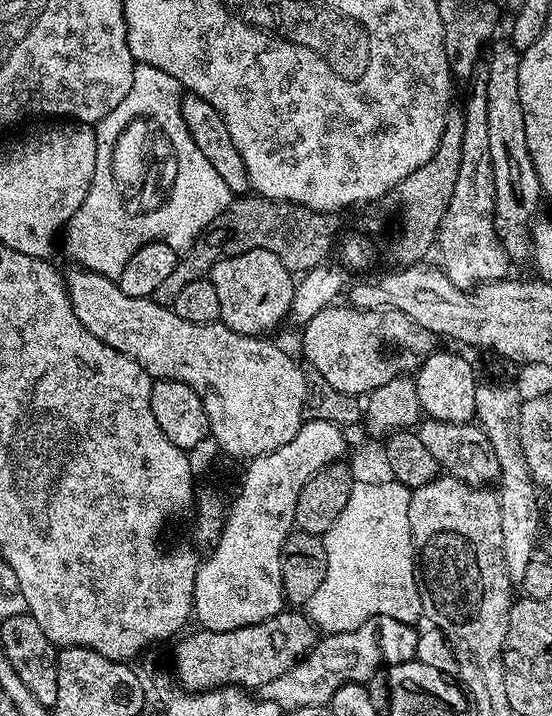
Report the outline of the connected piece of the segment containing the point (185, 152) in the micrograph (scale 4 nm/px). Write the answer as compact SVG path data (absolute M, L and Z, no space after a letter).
M137 63L135 65L134 82L130 82L130 94L126 94L126 98L122 98L122 102L118 102L118 106L114 106L114 114L110 114L110 118L107 120L108 122L112 120L110 126L124 125L131 116L141 113L146 114L147 118L155 118L160 121L160 125L164 125L171 140L174 141L172 150L178 150L178 153L173 156L173 162L176 163L174 186L172 186L172 190L162 190L162 186L160 186L160 192L154 192L156 198L148 198L148 192L144 192L144 198L140 198L140 192L130 192L136 182L122 180L118 174L109 174L114 191L92 192L90 189L86 190L82 204L78 206L77 212L69 218L62 232L62 244L64 240L64 248L68 251L69 258L73 260L71 262L73 265L85 268L87 272L97 272L103 276L119 278L126 262L130 262L134 250L138 250L149 240L162 242L174 249L177 254L183 254L195 244L196 239L204 231L211 228L212 219L219 212L226 211L229 204L232 203L234 193L226 186L226 182L222 182L222 177L214 171L214 166L210 166L210 162L204 157L202 150L198 150L194 138L190 138L184 120L178 120L181 95L180 83L174 78L170 78L170 74L166 74L166 70L158 70L158 66L149 64Z

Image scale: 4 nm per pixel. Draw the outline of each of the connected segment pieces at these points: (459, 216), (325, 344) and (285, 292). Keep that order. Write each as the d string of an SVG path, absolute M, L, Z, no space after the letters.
M477 67L467 85L468 97L462 103L464 129L462 130L462 163L458 166L458 182L440 228L436 232L435 247L440 248L442 271L454 286L471 290L478 284L503 280L509 275L510 261L494 222L494 180L490 162L490 129L486 115L487 67Z
M331 304L324 308L314 318L303 325L302 350L308 358L309 365L326 378L335 390L344 391L357 398L375 390L378 386L386 386L396 376L415 374L419 372L422 362L437 351L438 337L430 330L418 326L406 314L393 308L361 309L350 304L338 306Z
M246 250L246 254L220 260L213 266L210 279L218 290L219 323L230 330L243 336L263 337L289 319L297 281L270 250Z

